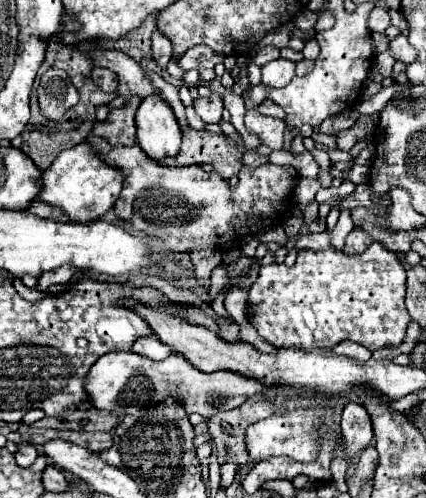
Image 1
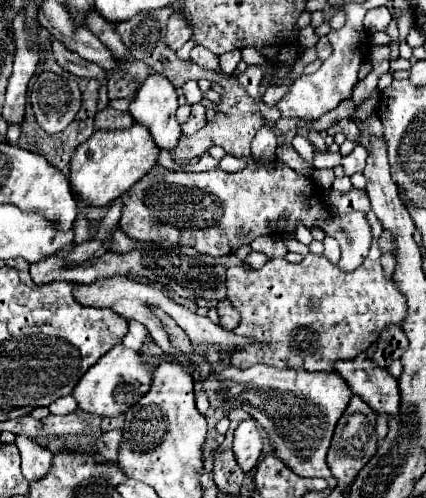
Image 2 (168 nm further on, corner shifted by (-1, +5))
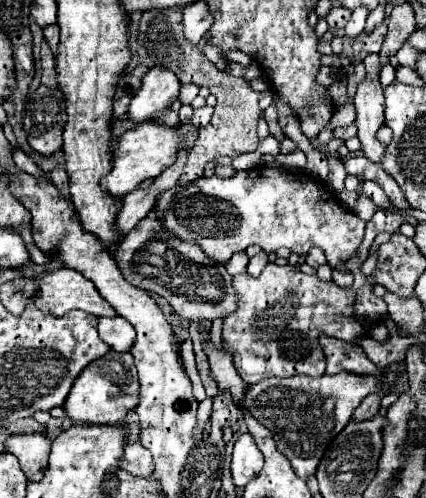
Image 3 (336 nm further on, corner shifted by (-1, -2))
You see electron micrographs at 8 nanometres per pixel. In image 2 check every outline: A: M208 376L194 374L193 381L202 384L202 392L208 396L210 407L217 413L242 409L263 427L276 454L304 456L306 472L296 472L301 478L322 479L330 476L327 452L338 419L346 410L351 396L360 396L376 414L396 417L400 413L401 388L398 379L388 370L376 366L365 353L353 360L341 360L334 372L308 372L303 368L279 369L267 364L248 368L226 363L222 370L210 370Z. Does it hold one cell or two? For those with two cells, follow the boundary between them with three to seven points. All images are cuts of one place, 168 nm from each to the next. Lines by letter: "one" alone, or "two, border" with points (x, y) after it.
A: two, border (334, 371), (345, 381), (353, 394)

